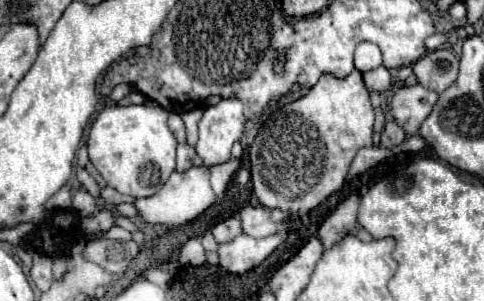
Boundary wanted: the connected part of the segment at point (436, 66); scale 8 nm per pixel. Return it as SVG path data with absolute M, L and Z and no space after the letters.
M449 49L429 51L413 65L419 83L437 93L445 91L445 87L453 83L453 79L457 77L457 69L459 69L459 59Z

